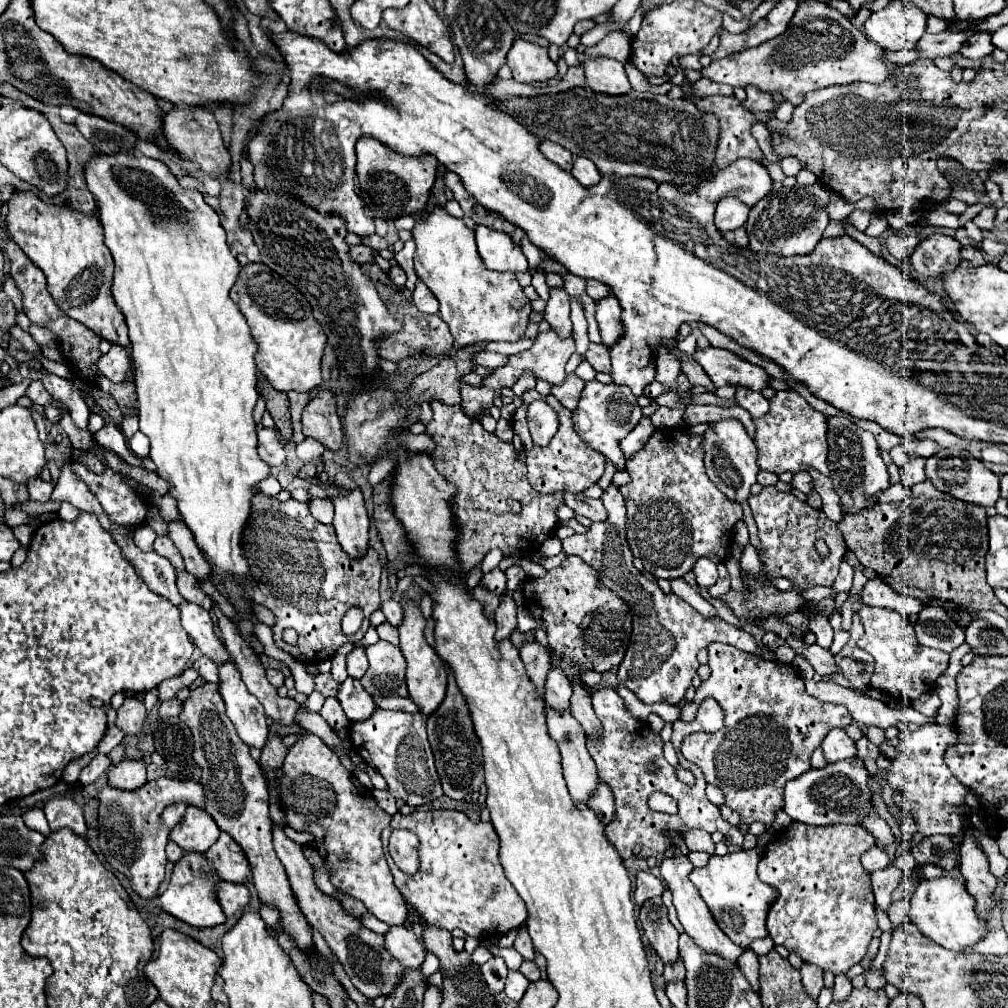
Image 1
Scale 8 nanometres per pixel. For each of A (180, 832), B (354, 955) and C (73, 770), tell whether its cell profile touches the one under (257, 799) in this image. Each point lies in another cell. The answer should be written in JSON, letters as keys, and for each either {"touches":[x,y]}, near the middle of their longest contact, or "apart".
{"A":{"touches":[213,819]},"B":{"touches":[288,879]},"C":"apart"}

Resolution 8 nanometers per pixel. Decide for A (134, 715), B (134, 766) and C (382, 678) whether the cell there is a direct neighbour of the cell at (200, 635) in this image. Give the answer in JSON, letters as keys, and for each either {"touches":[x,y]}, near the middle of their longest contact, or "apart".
{"A":"apart","B":"apart","C":"apart"}

